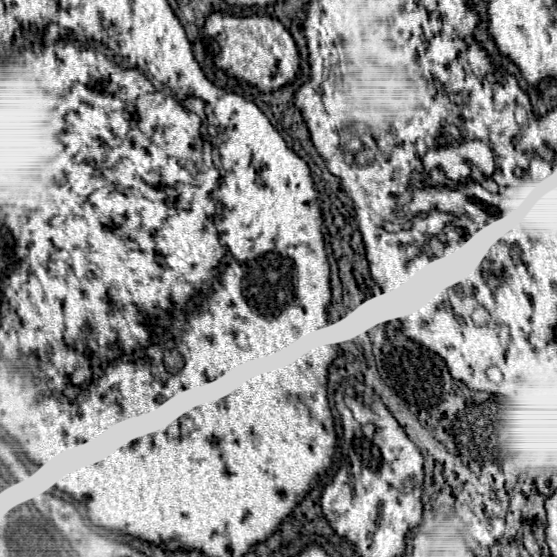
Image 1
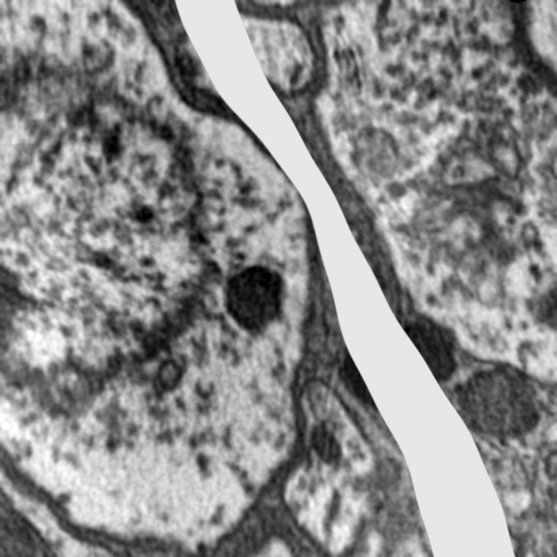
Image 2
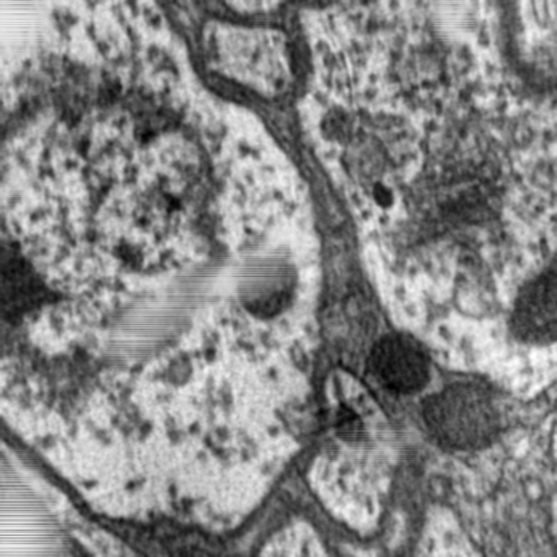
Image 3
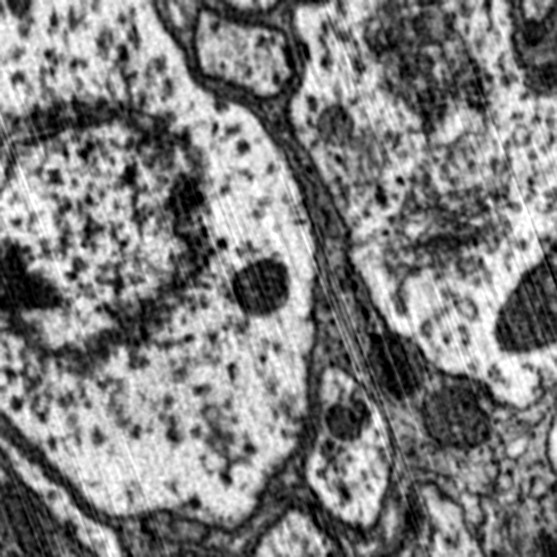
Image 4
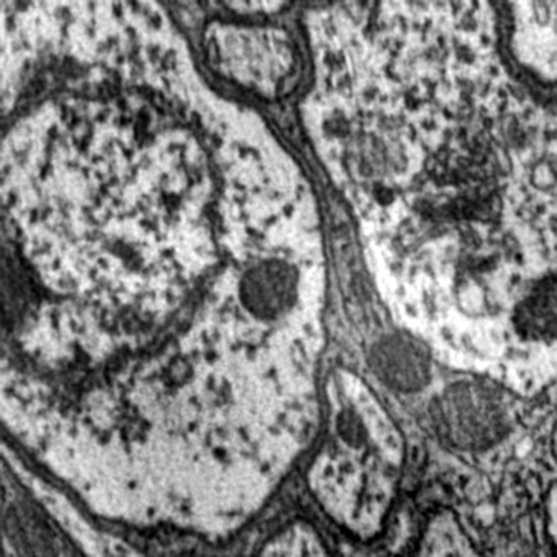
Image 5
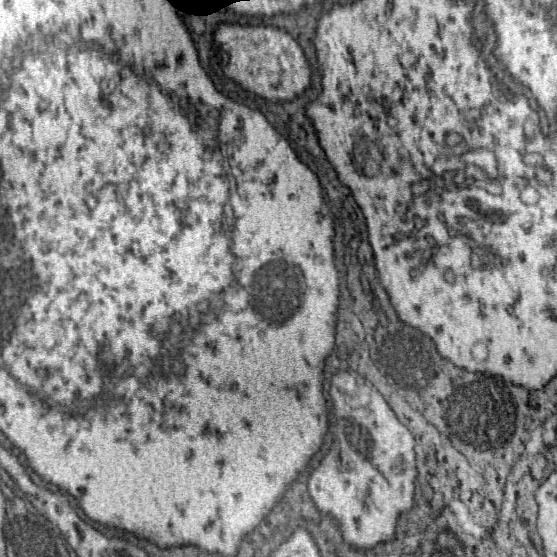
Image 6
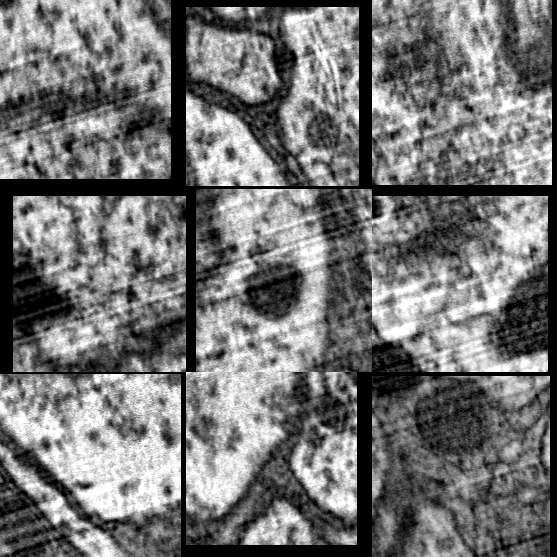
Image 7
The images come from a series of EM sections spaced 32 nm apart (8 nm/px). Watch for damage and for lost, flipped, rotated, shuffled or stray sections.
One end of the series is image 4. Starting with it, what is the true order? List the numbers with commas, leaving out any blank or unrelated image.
4, 7, 3, 5, 2, 1, 6

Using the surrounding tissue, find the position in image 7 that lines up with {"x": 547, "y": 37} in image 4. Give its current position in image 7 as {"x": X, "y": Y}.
{"x": 541, "y": 36}

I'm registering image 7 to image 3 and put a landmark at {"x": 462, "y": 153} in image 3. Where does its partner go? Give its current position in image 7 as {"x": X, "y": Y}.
{"x": 456, "y": 152}

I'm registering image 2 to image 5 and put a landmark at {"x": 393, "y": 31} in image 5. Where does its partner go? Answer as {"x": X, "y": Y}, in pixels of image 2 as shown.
{"x": 404, "y": 26}

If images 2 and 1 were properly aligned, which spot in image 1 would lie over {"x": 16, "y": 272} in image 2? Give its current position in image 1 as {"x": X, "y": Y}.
{"x": 17, "y": 230}

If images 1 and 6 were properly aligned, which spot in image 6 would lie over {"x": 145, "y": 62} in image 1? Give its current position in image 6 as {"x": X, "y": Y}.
{"x": 153, "y": 73}

